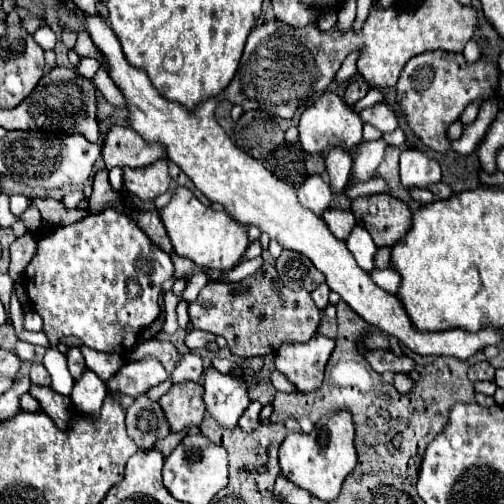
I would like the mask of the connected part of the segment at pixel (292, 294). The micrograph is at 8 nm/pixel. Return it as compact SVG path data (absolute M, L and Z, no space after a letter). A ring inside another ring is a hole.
M270 263L240 283L210 281L188 307L192 327L222 335L228 341L228 347L232 347L232 353L238 357L270 355L286 343L310 341L310 337L318 331L320 313L322 311L314 305L310 293L306 289L286 289Z

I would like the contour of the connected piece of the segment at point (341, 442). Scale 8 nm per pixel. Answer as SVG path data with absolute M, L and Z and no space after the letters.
M346 411L322 417L312 433L290 433L280 445L282 475L320 501L334 501L340 495L344 479L356 467L356 449L352 439L354 425Z

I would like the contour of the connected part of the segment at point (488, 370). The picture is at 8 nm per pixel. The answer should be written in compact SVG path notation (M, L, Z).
M474 363L468 369L468 377L472 383L476 381L492 381L494 379L494 367L490 367L488 363Z

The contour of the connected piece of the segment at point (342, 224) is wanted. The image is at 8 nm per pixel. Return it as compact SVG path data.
M328 209L324 221L332 229L332 233L342 241L346 241L348 235L352 233L352 229L356 227L354 215L350 211L340 211L340 209Z

